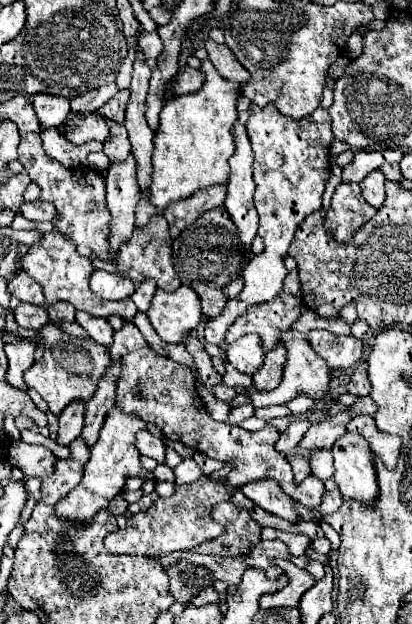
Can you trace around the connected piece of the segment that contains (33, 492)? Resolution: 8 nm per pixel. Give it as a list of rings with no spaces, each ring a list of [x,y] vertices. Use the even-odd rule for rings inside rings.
[[[28,479],[26,481],[26,489],[28,489],[28,501],[22,509],[22,515],[20,515],[20,521],[26,523],[26,519],[30,517],[32,509],[36,507],[36,503],[40,501],[40,487],[42,487],[42,479]]]

